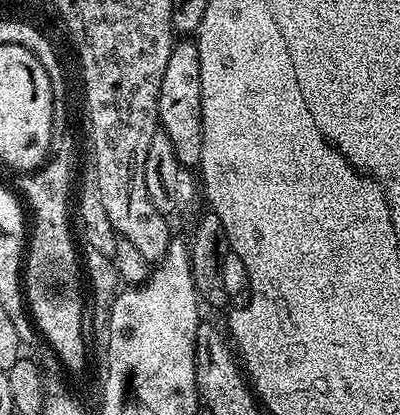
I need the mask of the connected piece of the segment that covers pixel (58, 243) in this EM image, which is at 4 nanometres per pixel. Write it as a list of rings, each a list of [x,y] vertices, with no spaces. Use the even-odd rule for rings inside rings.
[[[62,142],[59,160],[47,159],[42,167],[32,172],[21,173],[17,178],[16,192],[24,201],[28,209],[28,243],[24,253],[24,267],[22,269],[22,287],[26,298],[28,315],[39,337],[50,343],[52,351],[58,355],[58,360],[70,372],[82,372],[86,368],[86,336],[82,333],[82,292],[84,296],[84,272],[80,267],[78,245],[75,240],[67,236],[66,223],[72,215],[66,211],[66,188],[69,185],[68,144]]]

